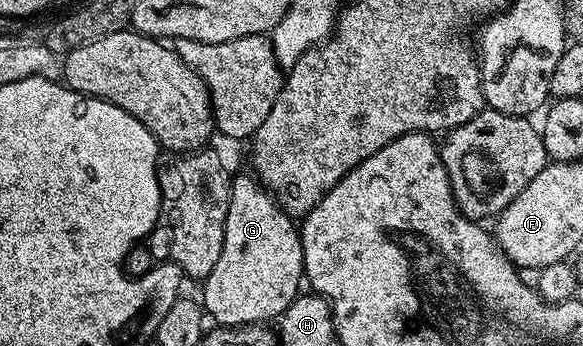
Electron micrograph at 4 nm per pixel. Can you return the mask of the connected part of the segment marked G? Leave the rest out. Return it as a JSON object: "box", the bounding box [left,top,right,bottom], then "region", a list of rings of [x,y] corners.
{"box":[202,176,303,327],"region":[[[235,176],[226,213],[222,254],[218,256],[218,265],[210,269],[210,277],[202,283],[203,310],[213,324],[222,327],[264,325],[279,320],[282,312],[301,294],[303,279],[302,241],[293,216],[278,206],[259,178]]]}

